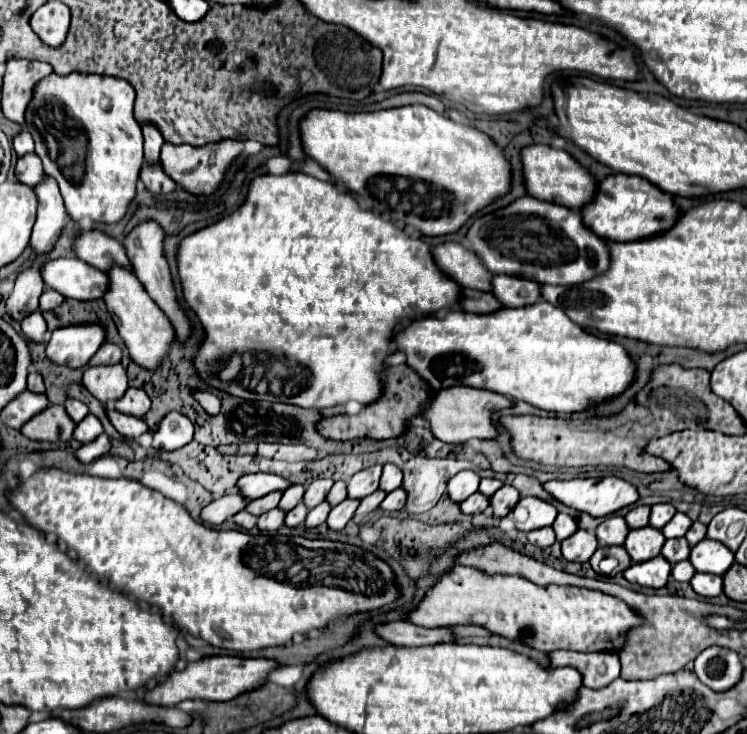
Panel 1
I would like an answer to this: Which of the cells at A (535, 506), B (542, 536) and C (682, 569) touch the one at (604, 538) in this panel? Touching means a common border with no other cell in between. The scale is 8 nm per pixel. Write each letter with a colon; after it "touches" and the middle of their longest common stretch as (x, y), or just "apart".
A: apart
B: apart
C: apart

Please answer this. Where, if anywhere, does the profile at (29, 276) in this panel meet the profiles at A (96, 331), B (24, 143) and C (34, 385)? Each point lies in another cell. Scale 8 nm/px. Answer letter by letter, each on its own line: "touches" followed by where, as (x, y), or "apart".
A: apart
B: apart
C: apart

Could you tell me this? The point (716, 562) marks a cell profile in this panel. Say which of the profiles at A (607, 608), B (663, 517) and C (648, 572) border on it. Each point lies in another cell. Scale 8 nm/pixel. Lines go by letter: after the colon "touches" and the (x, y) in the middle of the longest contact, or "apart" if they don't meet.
A: apart
B: apart
C: apart

